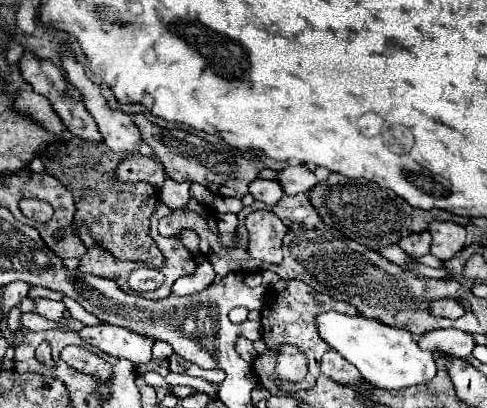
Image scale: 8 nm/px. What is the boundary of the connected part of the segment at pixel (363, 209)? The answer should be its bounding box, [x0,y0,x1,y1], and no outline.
[309,172,471,248]

